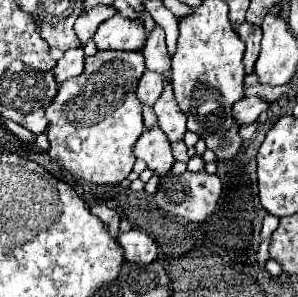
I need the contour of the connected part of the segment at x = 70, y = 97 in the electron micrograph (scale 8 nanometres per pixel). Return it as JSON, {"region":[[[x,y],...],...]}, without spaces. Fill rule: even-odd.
{"region":[[[98,51],[94,57],[86,59],[86,69],[80,77],[68,79],[60,85],[60,93],[56,95],[56,101],[48,107],[48,141],[50,151],[48,155],[56,159],[66,171],[74,175],[84,175],[80,179],[96,185],[116,185],[122,183],[134,163],[134,141],[144,133],[142,123],[142,103],[136,97],[136,83],[146,71],[142,53],[124,53],[124,51]]]}

